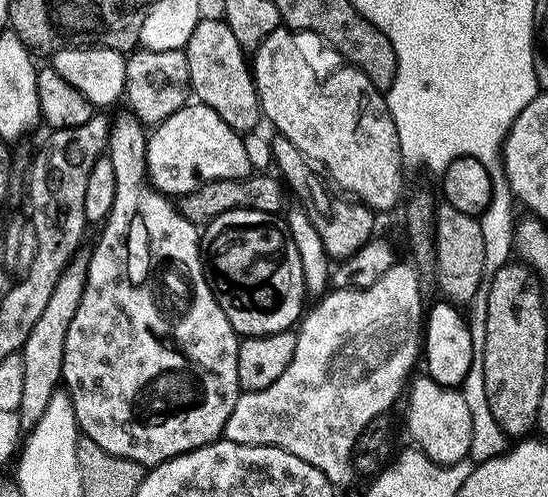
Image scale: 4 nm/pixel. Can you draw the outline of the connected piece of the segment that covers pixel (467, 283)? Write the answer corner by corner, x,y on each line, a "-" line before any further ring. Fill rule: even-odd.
446,203
436,210
436,272
438,289
457,307
468,307
482,286
486,262
486,246
477,218
462,215

